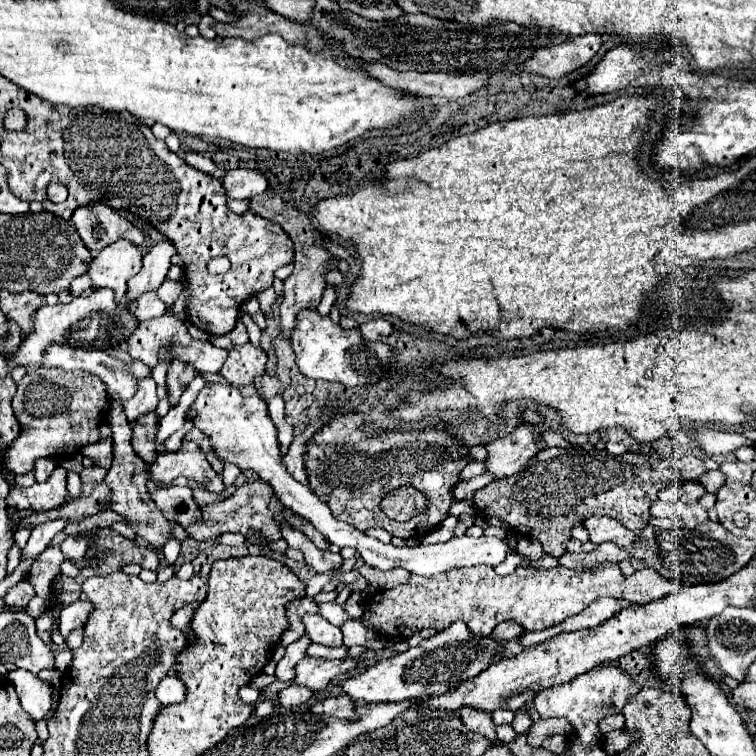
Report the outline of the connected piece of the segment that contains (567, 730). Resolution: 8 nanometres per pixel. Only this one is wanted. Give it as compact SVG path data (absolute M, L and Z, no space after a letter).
M538 720L532 724L530 734L528 734L528 746L532 748L540 748L542 740L550 734L562 734L562 736L570 736L572 728L566 720Z

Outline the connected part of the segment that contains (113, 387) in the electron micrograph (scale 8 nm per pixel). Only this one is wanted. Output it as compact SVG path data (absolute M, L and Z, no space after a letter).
M52 346L48 348L46 356L44 356L44 366L58 366L64 370L86 370L90 374L100 376L100 380L106 384L108 388L108 396L112 396L112 400L130 400L136 394L136 378L128 372L126 364L114 356L110 356L104 350L80 350L80 348L72 348L72 346Z

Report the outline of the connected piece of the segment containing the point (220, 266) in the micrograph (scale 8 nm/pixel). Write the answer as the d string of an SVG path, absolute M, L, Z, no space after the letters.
M218 257L210 260L208 263L208 271L211 274L223 274L230 268L230 261L226 257Z

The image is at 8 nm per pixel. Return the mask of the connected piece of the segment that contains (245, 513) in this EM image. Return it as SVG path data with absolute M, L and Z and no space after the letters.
M260 480L256 482L248 482L246 486L238 488L230 498L216 502L216 504L208 504L202 508L202 518L184 526L186 534L194 540L208 540L214 536L220 536L224 532L240 532L242 536L248 534L248 528L264 528L264 536L272 536L272 540L280 540L280 522L286 522L282 516L280 504L276 504L276 498L272 496L272 488L268 488L268 484L260 484Z

